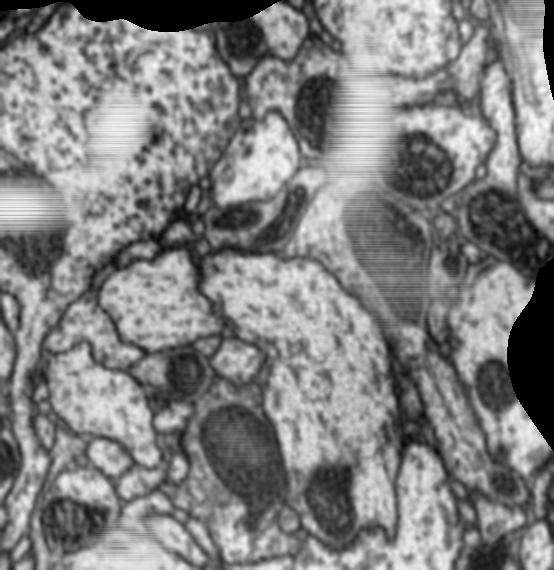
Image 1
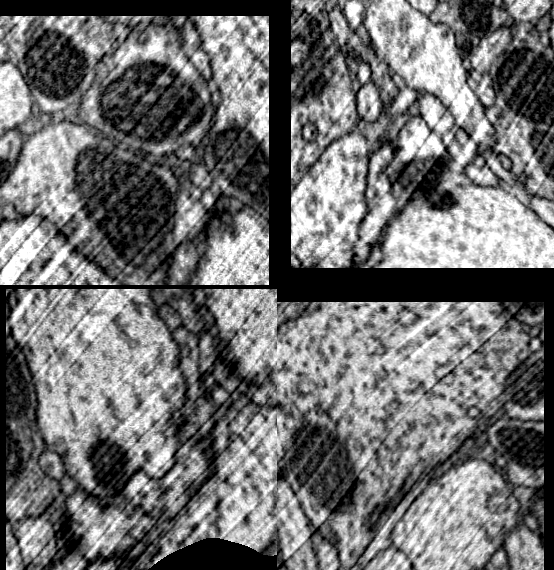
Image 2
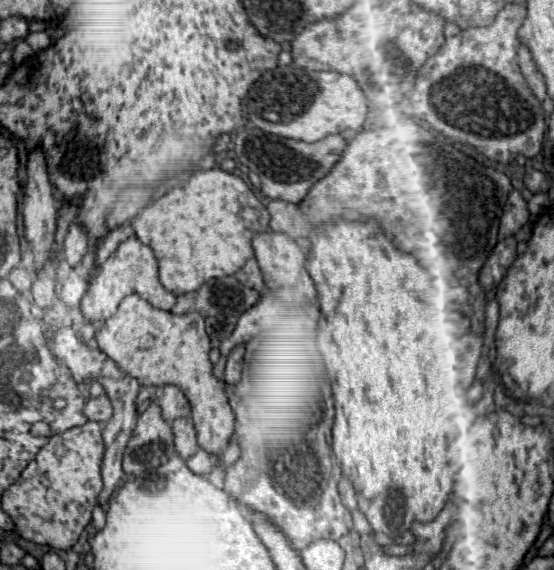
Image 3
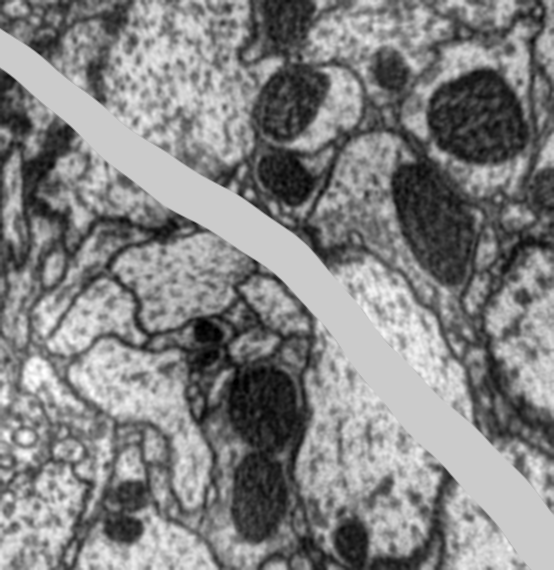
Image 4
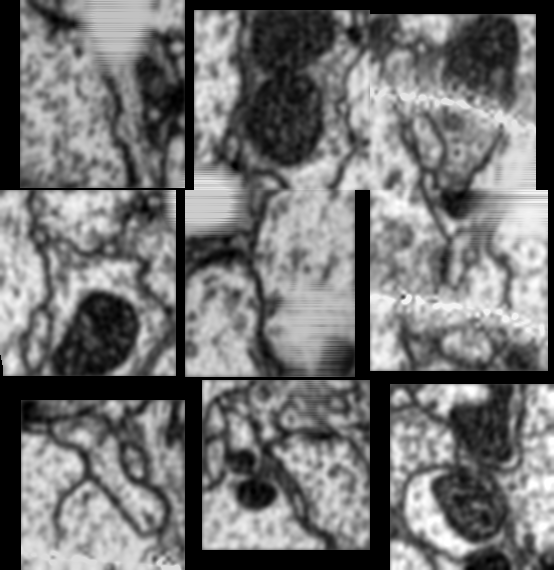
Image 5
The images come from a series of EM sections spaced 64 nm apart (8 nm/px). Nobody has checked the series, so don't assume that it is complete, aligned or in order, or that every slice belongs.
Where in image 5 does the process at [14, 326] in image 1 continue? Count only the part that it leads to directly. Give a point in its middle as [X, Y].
[131, 456]

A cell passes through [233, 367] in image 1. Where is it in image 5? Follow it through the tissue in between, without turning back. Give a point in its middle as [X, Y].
[483, 286]

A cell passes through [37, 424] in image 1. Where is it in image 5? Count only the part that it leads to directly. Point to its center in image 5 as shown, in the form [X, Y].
[289, 420]

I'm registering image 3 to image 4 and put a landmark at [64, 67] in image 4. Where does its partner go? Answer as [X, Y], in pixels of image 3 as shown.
[61, 82]

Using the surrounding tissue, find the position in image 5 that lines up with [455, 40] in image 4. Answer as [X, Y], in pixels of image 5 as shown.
[113, 259]

